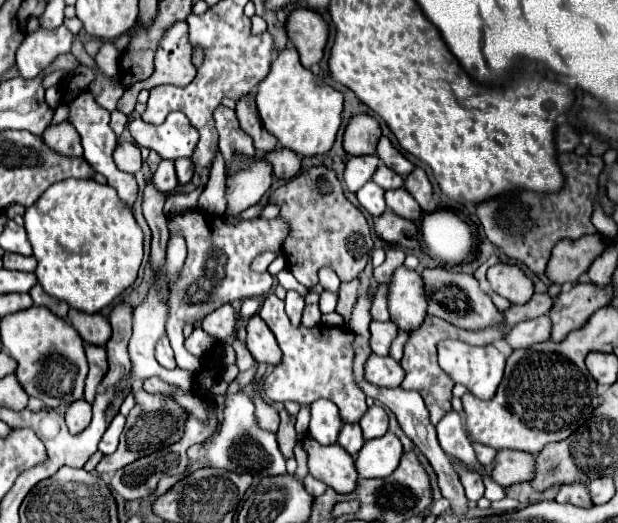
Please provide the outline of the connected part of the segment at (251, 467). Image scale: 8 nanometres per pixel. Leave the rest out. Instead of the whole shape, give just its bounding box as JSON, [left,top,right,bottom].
[188,392,286,476]

